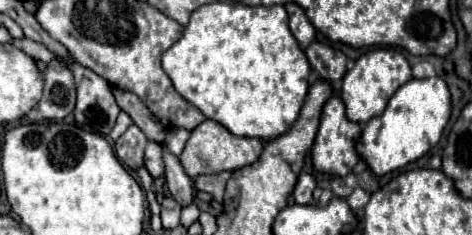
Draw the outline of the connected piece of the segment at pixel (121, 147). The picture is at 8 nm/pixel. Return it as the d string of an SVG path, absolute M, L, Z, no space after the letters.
M133 124L127 128L127 132L115 142L117 158L133 172L137 172L143 166L143 152L147 146L147 136Z

